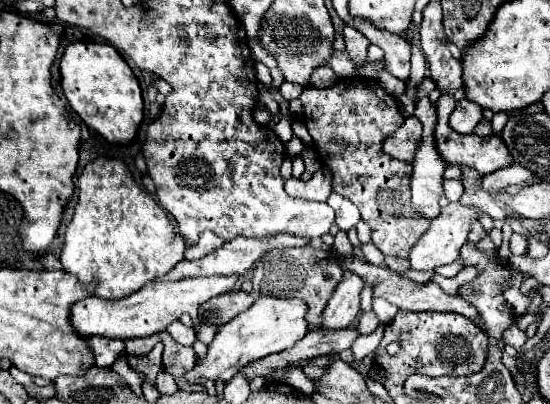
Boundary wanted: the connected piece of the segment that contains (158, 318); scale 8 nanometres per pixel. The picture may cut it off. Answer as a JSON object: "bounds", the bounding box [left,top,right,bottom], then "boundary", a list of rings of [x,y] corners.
{"bounds":[70,274,238,340],"boundary":[[[222,274],[190,276],[190,278],[176,280],[176,282],[168,282],[168,280],[150,282],[142,290],[138,290],[136,294],[130,294],[120,300],[102,300],[96,296],[88,296],[84,300],[78,300],[72,306],[70,322],[76,328],[76,332],[80,332],[86,338],[98,334],[98,336],[120,338],[120,340],[144,338],[144,336],[162,332],[168,328],[168,324],[178,320],[182,314],[190,314],[195,326],[198,326],[201,324],[198,306],[218,294],[230,292],[234,288],[236,280],[238,280],[236,274],[230,274],[230,276],[222,276]]]}

